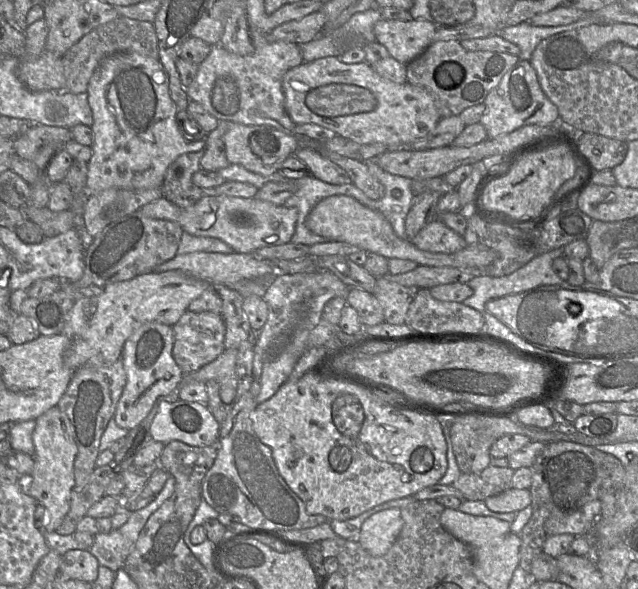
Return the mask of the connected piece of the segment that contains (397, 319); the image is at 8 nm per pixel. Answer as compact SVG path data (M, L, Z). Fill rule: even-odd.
M387 275L378 277L373 295L383 308L385 322L393 325L405 323L408 308L418 291L418 287L403 286L388 280Z

